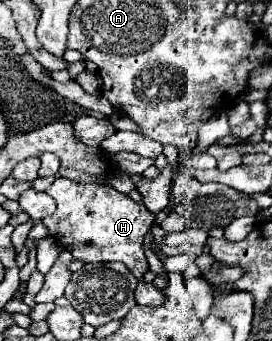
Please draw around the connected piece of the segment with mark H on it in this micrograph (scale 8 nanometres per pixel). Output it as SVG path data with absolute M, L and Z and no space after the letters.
M58 177L46 193L56 201L56 211L54 215L42 219L42 223L48 233L74 255L74 259L84 263L122 261L136 275L136 279L142 279L148 271L144 235L150 231L154 221L154 215L142 203L134 203L128 195L110 185L74 183L64 177Z

